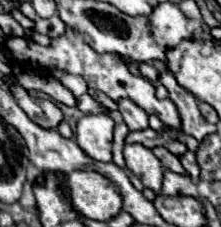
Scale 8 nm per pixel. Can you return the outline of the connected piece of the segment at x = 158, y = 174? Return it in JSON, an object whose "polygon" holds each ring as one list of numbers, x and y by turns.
{"polygon":[[126,144,124,146,124,160,126,160,126,166,142,180,142,184,146,188,160,192,164,166,154,156,154,152,150,148,142,148,142,144]]}

